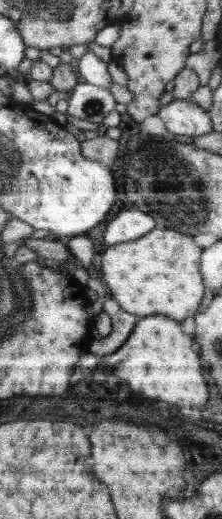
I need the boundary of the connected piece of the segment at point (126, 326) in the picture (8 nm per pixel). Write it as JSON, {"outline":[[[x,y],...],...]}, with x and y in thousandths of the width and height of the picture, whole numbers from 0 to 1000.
{"outline":[[[491,578],[464,586],[464,597],[500,609],[505,634],[500,642],[455,655],[437,653],[410,663],[410,678],[419,682],[509,682],[536,667],[563,663],[563,655],[590,647],[613,620],[626,620],[626,611],[604,605],[554,601],[518,578]]]}

